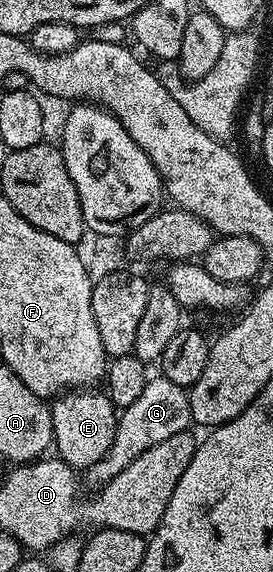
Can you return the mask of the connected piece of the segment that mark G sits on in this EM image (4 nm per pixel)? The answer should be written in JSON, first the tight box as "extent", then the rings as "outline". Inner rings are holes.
{"extent":[87,377,190,485],"outline":[[[164,377],[150,378],[143,394],[118,414],[115,441],[111,441],[111,449],[107,449],[107,453],[103,453],[103,457],[99,457],[99,461],[87,469],[90,481],[93,485],[100,485],[111,477],[119,477],[119,473],[123,473],[123,469],[127,469],[127,465],[139,457],[139,453],[151,449],[151,445],[159,445],[159,441],[167,441],[167,437],[175,433],[189,431],[190,427],[188,390]]]}

